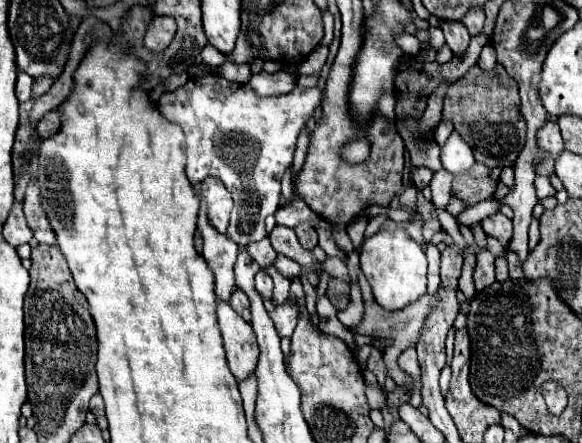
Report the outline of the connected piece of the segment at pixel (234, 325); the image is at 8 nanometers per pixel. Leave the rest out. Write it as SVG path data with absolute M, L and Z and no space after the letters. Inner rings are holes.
M217 299L217 319L231 373L241 381L255 371L259 347L251 323L241 319L229 301Z

